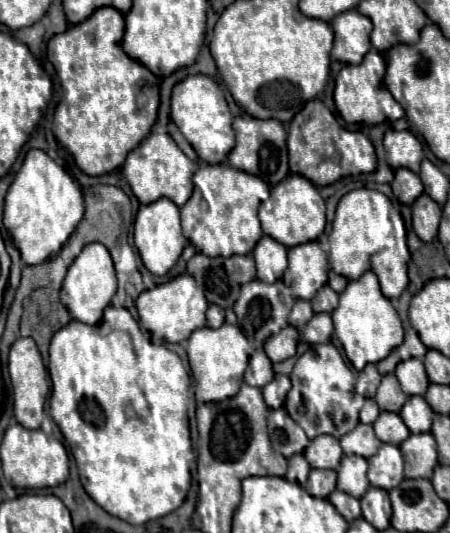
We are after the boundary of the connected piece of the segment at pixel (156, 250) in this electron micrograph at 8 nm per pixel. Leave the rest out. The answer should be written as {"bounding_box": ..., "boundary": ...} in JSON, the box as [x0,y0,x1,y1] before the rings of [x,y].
{"bounding_box":[133,198,187,276],"boundary":[[[159,198],[157,202],[139,208],[137,218],[135,218],[133,236],[135,236],[135,246],[139,250],[139,256],[145,264],[145,268],[155,276],[165,276],[175,266],[175,262],[179,260],[179,256],[187,244],[187,240],[181,232],[179,208],[169,198]]]}

